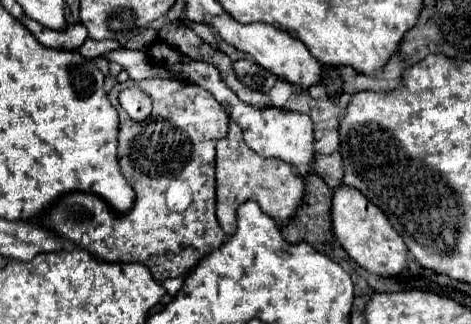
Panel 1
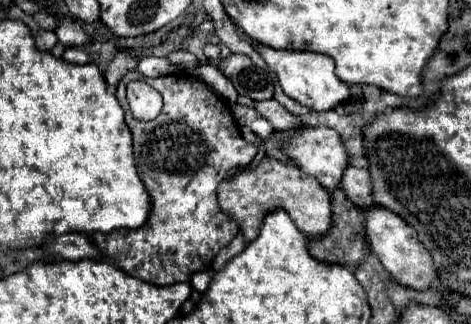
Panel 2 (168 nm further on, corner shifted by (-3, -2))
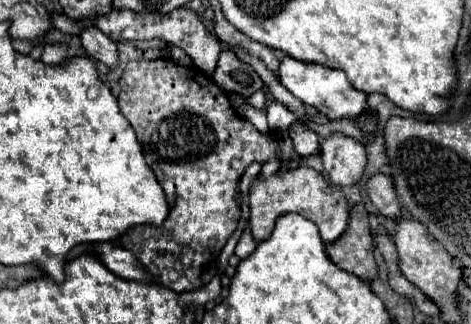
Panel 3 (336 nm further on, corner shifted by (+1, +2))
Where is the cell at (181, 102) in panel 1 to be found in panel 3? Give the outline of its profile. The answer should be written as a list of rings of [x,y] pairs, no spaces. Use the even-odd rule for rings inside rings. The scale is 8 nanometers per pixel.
[[[169,58],[135,60],[125,66],[119,78],[119,88],[119,108],[133,126],[143,154],[149,160],[171,210],[163,226],[135,226],[119,236],[117,244],[133,252],[149,276],[153,276],[161,286],[175,292],[197,290],[201,286],[203,268],[219,250],[223,250],[227,238],[239,224],[241,210],[235,202],[237,180],[251,162],[267,162],[277,156],[277,138],[275,134],[269,134],[267,138],[259,134],[255,126],[245,124],[229,104],[227,94],[195,66],[177,66]]]

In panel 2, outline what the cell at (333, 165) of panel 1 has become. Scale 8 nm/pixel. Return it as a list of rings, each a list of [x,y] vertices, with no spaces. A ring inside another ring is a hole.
[[[349,166],[341,180],[341,188],[345,190],[347,198],[361,210],[377,206],[377,202],[371,198],[371,174],[367,168]]]

